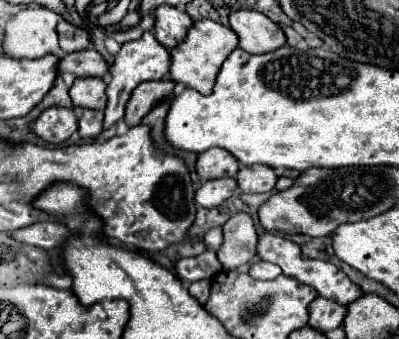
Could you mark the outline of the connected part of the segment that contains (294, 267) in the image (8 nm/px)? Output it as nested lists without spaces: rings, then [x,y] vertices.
[[[263,233],[259,237],[259,243],[257,243],[257,255],[263,259],[263,261],[269,261],[269,263],[275,263],[283,269],[283,273],[299,279],[299,283],[305,283],[305,285],[311,285],[319,291],[321,297],[327,297],[327,299],[333,299],[337,301],[339,305],[349,305],[351,301],[359,299],[363,295],[361,287],[355,285],[339,267],[335,267],[333,263],[329,261],[319,261],[319,259],[305,259],[303,253],[301,253],[301,247],[281,235],[273,235],[273,233]]]

